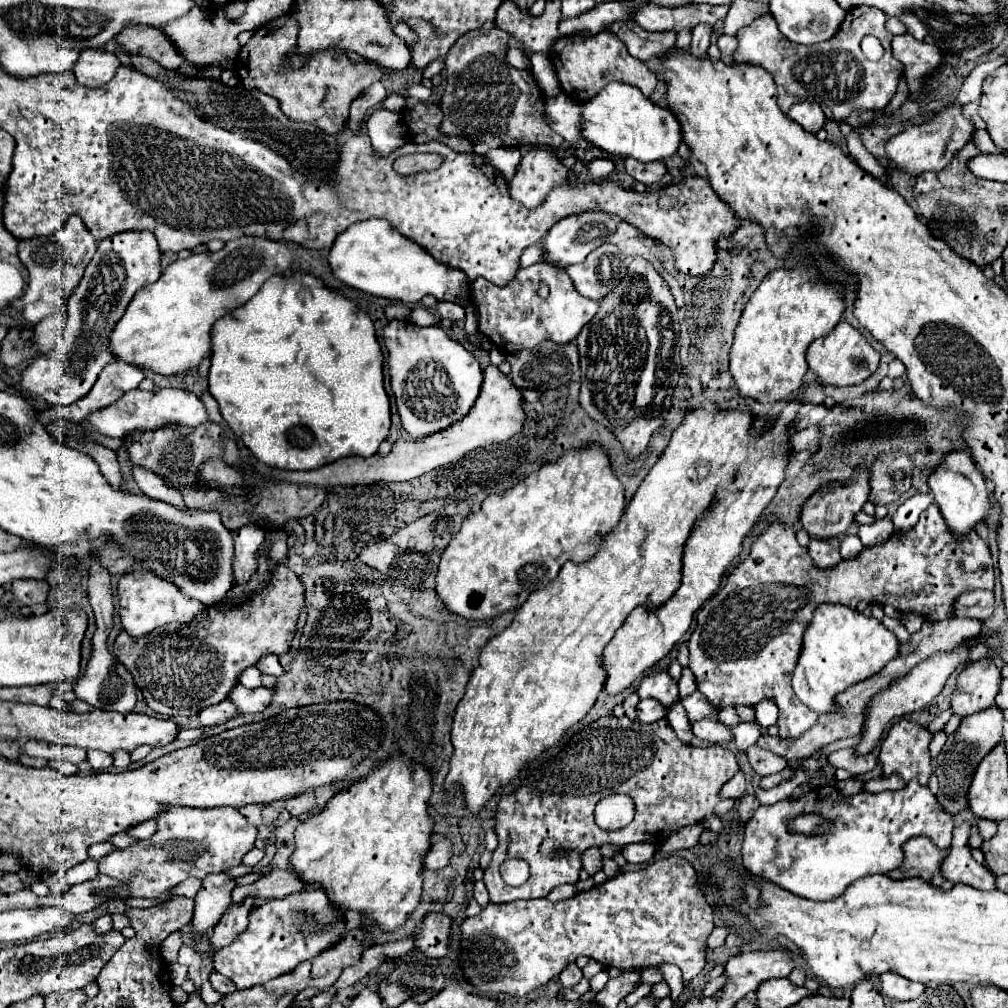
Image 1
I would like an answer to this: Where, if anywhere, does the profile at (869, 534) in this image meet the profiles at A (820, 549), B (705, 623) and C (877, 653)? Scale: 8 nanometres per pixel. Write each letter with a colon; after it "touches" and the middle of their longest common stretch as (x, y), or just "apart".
A: apart
B: touches (879, 543)
C: apart

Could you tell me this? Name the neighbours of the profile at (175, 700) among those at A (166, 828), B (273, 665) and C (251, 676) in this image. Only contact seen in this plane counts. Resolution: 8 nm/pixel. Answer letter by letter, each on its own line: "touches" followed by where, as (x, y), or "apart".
A: apart
B: touches (266, 653)
C: touches (242, 671)

